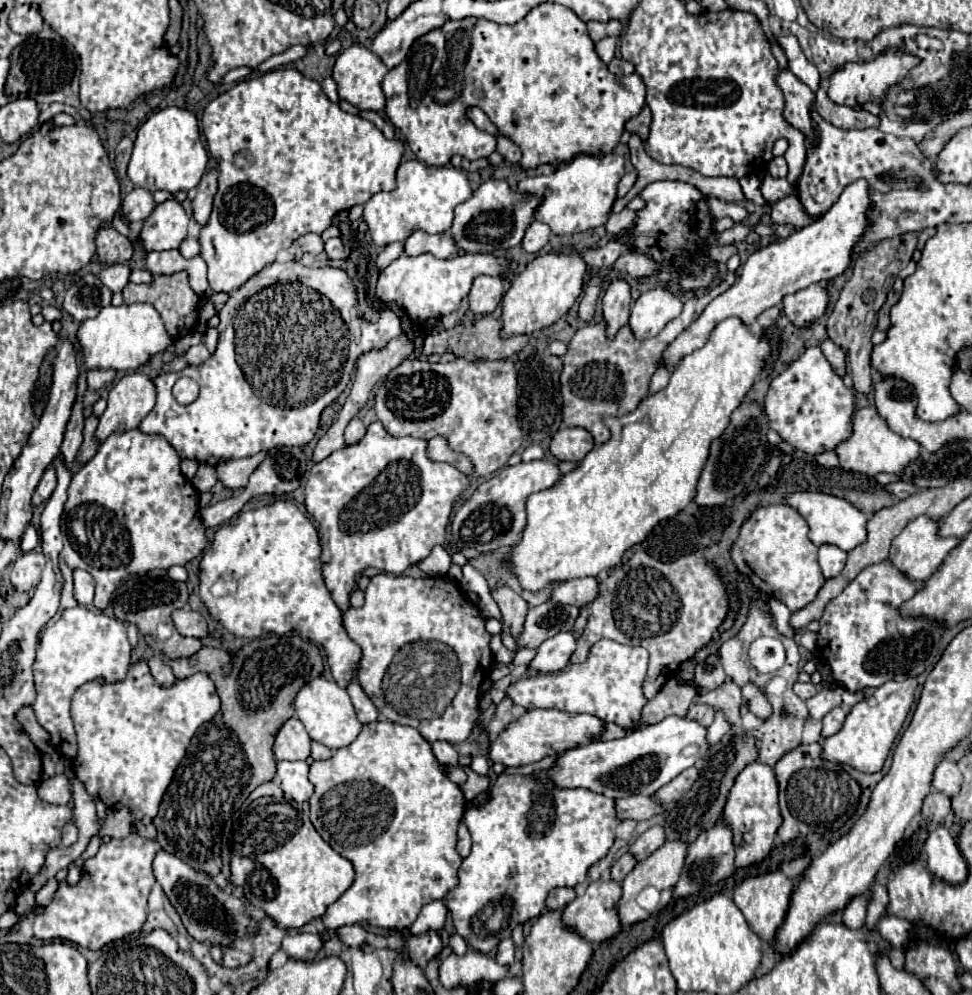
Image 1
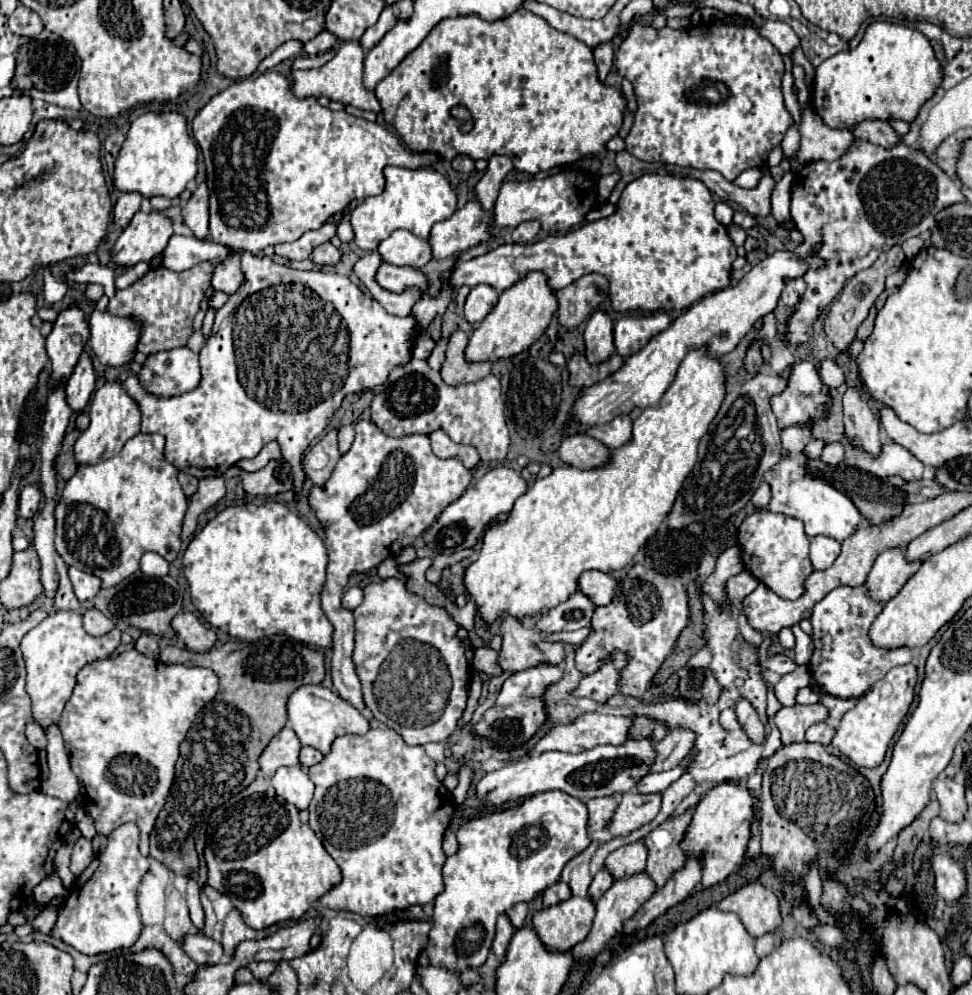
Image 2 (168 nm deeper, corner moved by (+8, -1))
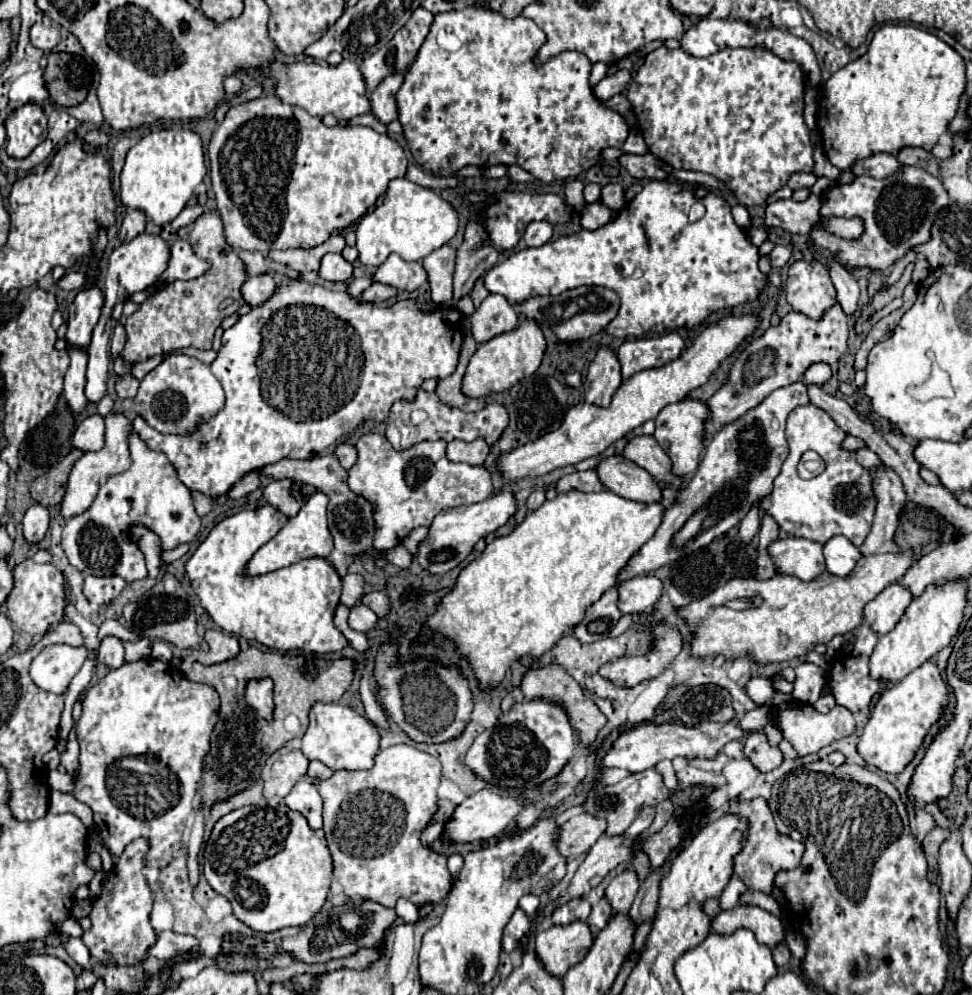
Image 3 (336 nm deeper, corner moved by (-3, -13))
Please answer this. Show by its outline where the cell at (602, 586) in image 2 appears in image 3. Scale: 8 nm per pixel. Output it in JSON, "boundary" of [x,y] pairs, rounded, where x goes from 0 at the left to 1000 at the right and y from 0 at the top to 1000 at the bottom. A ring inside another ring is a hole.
{"boundary":[[[655,579],[637,589],[637,613],[641,617],[664,615],[676,607],[682,597],[682,585],[676,579]]]}

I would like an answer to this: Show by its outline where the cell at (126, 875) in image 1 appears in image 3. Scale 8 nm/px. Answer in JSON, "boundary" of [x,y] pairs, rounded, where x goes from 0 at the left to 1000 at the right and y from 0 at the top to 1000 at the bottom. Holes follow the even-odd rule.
{"boundary":[[[143,842],[141,846],[135,846],[131,854],[120,864],[118,872],[110,878],[106,896],[98,903],[96,915],[94,915],[94,935],[85,939],[85,947],[92,953],[94,961],[104,967],[114,967],[118,971],[139,971],[149,963],[151,955],[162,945],[159,935],[153,929],[153,919],[157,911],[157,901],[153,894],[153,888],[147,880],[147,862],[151,854],[149,842]]]}

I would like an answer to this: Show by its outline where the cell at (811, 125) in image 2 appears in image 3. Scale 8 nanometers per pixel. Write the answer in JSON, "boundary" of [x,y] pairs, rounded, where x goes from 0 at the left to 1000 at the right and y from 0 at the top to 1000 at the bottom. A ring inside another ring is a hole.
{"boundary":[[[898,155],[898,157],[890,159],[890,161],[884,161],[876,171],[878,171],[880,177],[888,177],[890,175],[890,177],[906,181],[906,179],[923,175],[927,171],[927,165],[917,155]]]}

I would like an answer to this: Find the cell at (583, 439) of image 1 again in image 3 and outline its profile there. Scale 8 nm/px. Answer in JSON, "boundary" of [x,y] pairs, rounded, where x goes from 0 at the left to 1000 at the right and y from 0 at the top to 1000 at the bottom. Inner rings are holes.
{"boundary":[[[641,458],[622,460],[612,472],[620,488],[639,501],[666,507],[680,503],[680,486],[666,472]]]}

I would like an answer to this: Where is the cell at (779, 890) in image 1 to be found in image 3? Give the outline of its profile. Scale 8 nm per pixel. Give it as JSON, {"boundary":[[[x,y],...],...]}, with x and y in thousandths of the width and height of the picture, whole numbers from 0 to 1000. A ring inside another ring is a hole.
{"boundary":[[[756,911],[752,915],[742,915],[731,927],[731,935],[738,939],[754,939],[758,933],[771,933],[779,947],[791,953],[797,953],[808,943],[803,925],[781,911]]]}

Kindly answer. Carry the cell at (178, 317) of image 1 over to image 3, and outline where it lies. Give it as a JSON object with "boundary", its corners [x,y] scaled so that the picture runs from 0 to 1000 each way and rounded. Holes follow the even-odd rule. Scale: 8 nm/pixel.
{"boundary":[[[211,213],[201,221],[194,233],[194,245],[205,259],[217,263],[217,269],[205,279],[172,285],[131,320],[131,346],[127,352],[129,364],[149,364],[157,358],[168,358],[176,352],[194,348],[215,352],[219,334],[225,330],[229,320],[242,316],[252,306],[248,287],[254,281],[254,271],[244,253],[231,243],[229,225],[223,213]]]}

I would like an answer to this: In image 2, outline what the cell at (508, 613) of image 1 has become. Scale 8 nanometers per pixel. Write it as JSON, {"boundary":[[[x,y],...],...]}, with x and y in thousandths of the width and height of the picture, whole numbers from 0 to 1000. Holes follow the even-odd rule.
{"boundary":[[[519,619],[514,627],[514,637],[519,641],[519,651],[514,653],[514,671],[533,675],[553,665],[570,665],[576,667],[580,659],[580,649],[576,645],[566,646],[547,631],[539,631],[539,627],[529,619]]]}

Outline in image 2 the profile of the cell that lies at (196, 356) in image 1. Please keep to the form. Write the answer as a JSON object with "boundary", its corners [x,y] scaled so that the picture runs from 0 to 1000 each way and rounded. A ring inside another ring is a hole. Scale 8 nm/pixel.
{"boundary":[[[195,350],[154,356],[142,380],[150,392],[163,398],[181,398],[198,392],[206,382],[204,356]]]}

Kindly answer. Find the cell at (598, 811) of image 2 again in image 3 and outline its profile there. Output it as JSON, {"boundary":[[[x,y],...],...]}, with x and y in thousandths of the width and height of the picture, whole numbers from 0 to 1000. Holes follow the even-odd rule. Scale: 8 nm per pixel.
{"boundary":[[[606,818],[590,820],[575,834],[573,854],[581,864],[594,858],[602,858],[620,836],[622,826],[618,826],[618,822],[610,822]]]}

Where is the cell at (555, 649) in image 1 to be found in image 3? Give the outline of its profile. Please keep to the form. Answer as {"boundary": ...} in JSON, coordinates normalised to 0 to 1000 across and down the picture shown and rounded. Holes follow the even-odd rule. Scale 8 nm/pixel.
{"boundary":[[[540,704],[530,708],[524,718],[515,718],[511,728],[493,738],[478,760],[480,772],[497,786],[509,792],[555,794],[559,786],[577,778],[581,768],[592,760],[590,732],[577,710],[565,704]]]}

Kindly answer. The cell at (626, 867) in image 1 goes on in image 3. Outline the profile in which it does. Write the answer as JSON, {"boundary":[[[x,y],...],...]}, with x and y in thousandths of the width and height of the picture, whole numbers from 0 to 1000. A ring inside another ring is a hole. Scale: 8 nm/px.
{"boundary":[[[618,903],[616,909],[610,911],[610,915],[602,927],[608,933],[608,939],[614,941],[627,927],[627,907],[622,907],[622,903]]]}

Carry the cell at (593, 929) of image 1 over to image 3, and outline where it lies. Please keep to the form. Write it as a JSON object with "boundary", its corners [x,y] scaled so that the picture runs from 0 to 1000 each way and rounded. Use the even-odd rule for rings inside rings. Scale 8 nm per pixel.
{"boundary":[[[587,927],[583,931],[567,931],[565,935],[552,937],[550,957],[559,973],[579,983],[581,977],[596,969],[610,949],[608,935],[602,927]]]}

